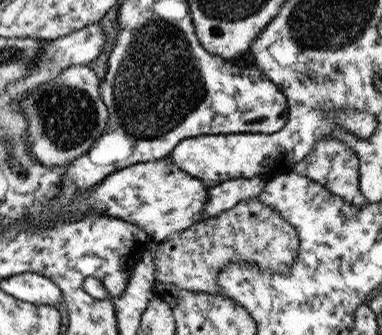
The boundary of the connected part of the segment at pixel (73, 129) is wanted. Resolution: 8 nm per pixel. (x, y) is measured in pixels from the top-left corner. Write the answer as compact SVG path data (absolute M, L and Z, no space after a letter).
M72 65L56 78L27 92L16 102L28 117L27 143L32 154L49 167L70 164L90 150L93 142L106 128L109 114L99 93L100 78L86 65Z

